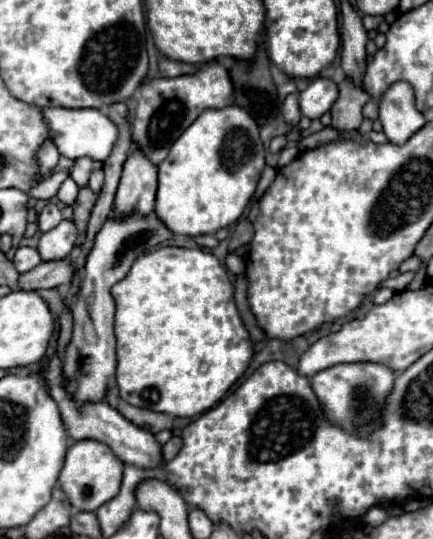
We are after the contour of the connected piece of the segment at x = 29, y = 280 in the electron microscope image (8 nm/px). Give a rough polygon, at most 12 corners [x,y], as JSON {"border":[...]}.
{"border":[[71,260],[41,262],[21,274],[21,290],[69,286]]}

